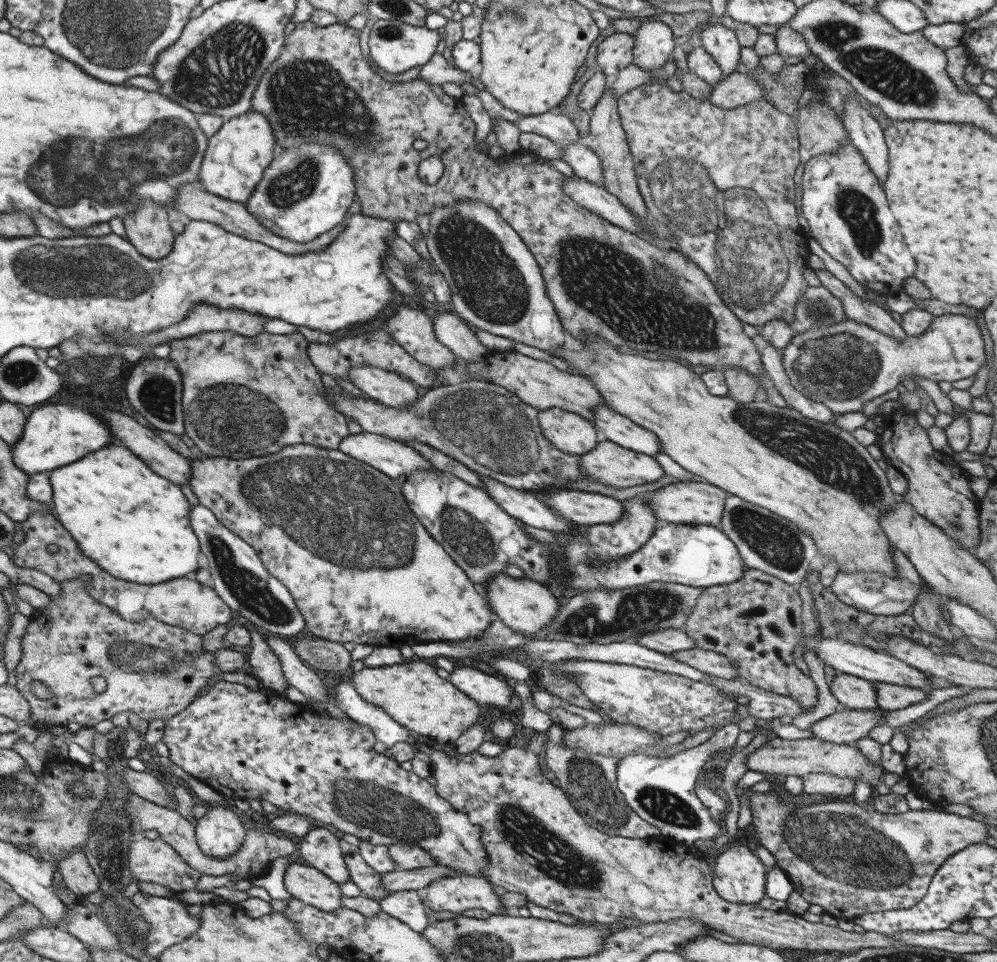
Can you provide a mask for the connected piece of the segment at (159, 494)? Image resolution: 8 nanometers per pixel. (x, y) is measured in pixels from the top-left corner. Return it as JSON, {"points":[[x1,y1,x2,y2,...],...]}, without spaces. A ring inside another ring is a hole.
{"points":[[107,446,107,448,101,448,93,454,87,454,85,458,69,464,69,466,61,466,61,468,54,469,48,473,49,482,51,482,51,488,53,488,53,515,56,520,62,525,64,530,67,530,73,540,77,542,77,546,81,548,81,552,85,556,89,556,91,560,95,560,97,565,101,566,101,569,105,572,109,572,111,576,133,582,136,584,155,585,166,582,167,580,173,580,173,578,183,578,191,572,195,572,199,568,197,564,197,556,199,556,199,541,197,536,193,534,191,526,189,526,189,503,185,499,185,496,181,494,180,488,173,486,171,482,167,482,165,478,159,478,157,474,153,474,135,454,131,454,127,448,121,448,121,446]]}

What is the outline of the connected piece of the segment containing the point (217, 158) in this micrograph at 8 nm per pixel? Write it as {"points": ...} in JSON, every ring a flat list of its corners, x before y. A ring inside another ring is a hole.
{"points":[[250,110,230,118,224,121,212,137,206,139,206,150,199,166,199,182,208,193,243,203,261,180,276,150,271,125,263,114]]}

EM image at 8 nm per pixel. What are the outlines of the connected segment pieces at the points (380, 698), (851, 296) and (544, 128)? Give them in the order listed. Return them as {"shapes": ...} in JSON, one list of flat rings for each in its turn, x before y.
{"shapes":[[[422,659,387,666,362,667,349,673,351,685,363,701,377,705,411,734,452,743,471,726,487,726,489,712,467,697,448,680,440,678,434,666]],[[826,269,813,270,815,275,833,296,839,298,843,304,843,314,847,319,865,324,884,335,893,337,897,341,907,337,901,330,899,323,891,318,890,313,875,305,872,301,857,297,845,284,841,283,835,276,831,275]],[[548,111,544,114,530,115,515,120,515,128,522,132,533,132,539,136,545,136,554,144,563,145,571,141,585,141,580,139,577,129,562,114]]]}

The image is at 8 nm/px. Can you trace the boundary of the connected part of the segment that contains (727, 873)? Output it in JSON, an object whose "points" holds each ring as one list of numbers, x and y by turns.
{"points":[[734,844,715,858,712,886,727,902,754,904,764,897,766,871,754,851]]}

